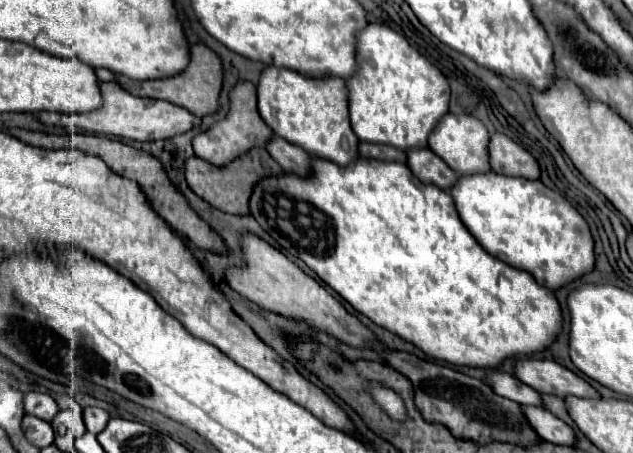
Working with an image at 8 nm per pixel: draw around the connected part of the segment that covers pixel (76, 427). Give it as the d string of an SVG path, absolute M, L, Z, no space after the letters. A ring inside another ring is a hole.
M75 405L73 409L63 409L57 413L57 417L51 421L53 429L57 431L61 425L65 427L65 431L71 435L71 437L79 437L81 433L85 433L83 429L83 417L81 417L81 407Z

